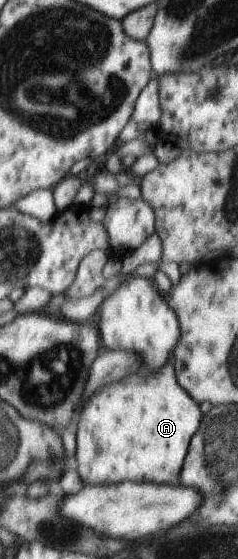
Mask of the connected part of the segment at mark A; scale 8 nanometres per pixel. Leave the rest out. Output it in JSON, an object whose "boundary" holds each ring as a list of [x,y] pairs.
{"boundary":[[[174,356],[161,368],[149,370],[141,367],[137,374],[113,382],[97,392],[93,400],[87,402],[87,408],[81,410],[77,420],[77,470],[82,482],[89,484],[114,485],[123,480],[131,482],[155,482],[155,484],[177,484],[185,454],[189,452],[190,440],[200,428],[201,410],[197,401],[179,388],[176,370],[173,368]]]}

